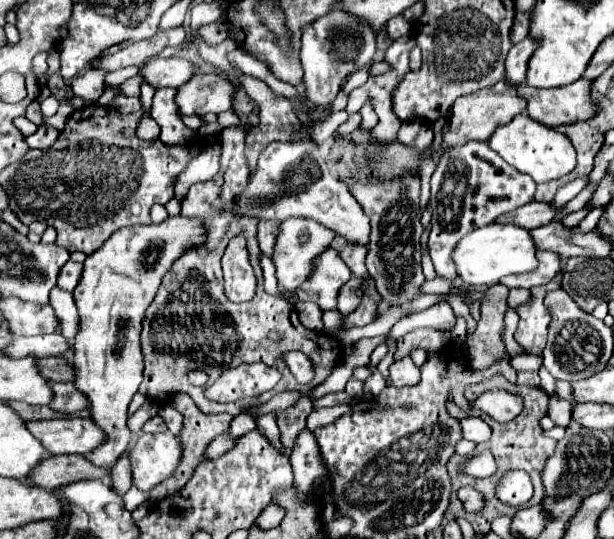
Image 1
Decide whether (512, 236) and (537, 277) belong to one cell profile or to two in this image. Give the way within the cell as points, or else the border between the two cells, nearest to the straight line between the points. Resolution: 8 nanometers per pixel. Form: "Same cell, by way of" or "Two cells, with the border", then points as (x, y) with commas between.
Two cells, with the border (499, 283), (499, 280), (505, 276), (521, 275), (537, 268), (536, 250)

